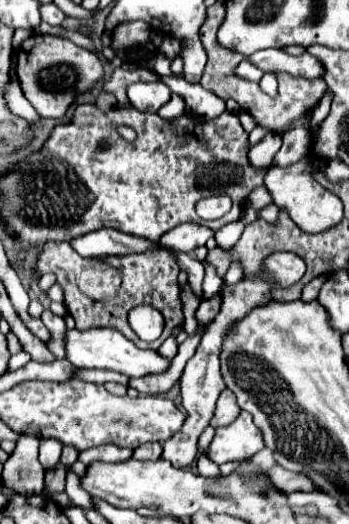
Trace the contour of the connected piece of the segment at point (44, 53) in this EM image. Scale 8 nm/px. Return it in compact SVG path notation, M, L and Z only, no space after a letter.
M32 35L28 37L16 55L16 75L22 93L28 93L28 101L34 105L40 117L60 119L72 105L74 95L82 93L102 81L102 63L88 49L74 45L60 35Z

